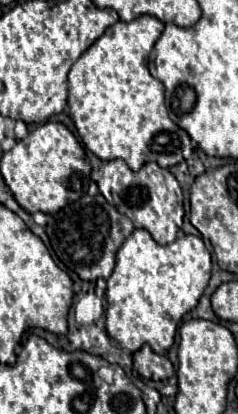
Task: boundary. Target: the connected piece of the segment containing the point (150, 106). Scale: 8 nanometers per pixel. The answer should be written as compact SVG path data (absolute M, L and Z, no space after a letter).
M140 16L130 24L116 22L68 72L70 118L84 146L104 162L122 158L134 172L144 162L172 168L192 154L190 136L168 118L164 86L148 72L148 56L162 30L164 24L154 16Z

